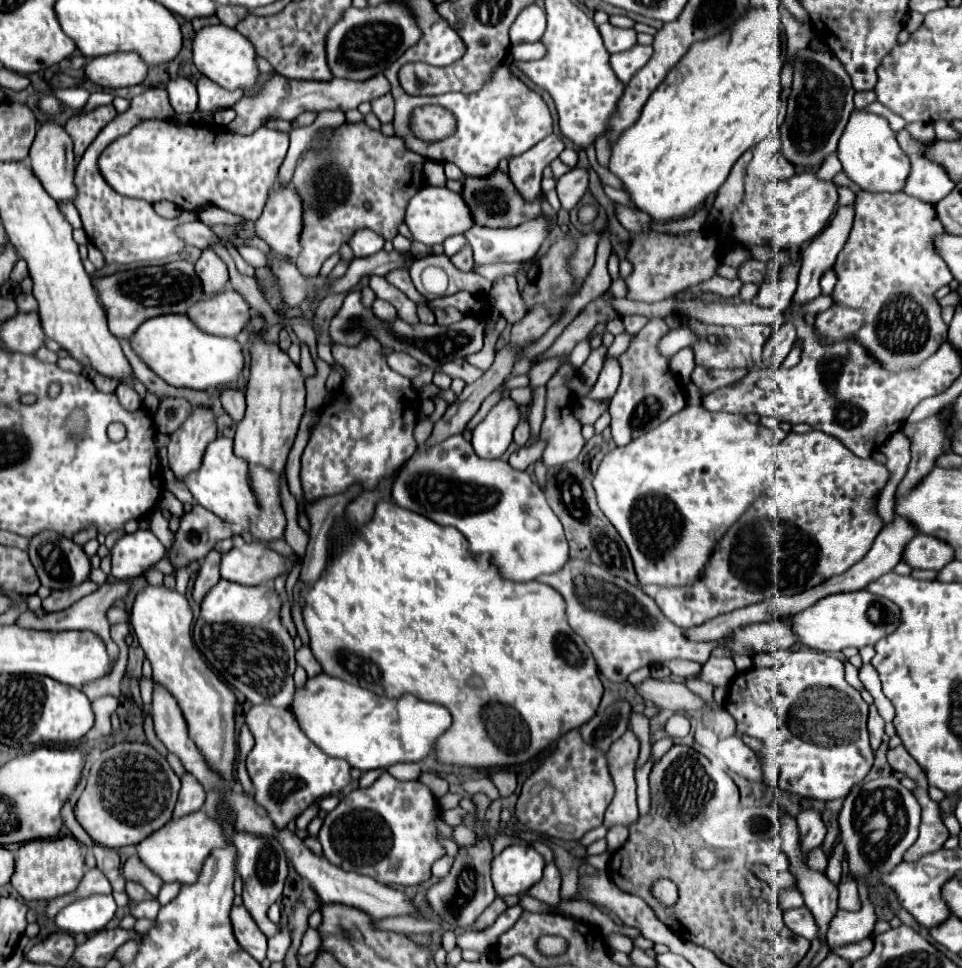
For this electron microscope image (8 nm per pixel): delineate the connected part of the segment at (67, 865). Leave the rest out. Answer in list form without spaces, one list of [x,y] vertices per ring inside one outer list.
[[[58,837],[48,841],[30,841],[20,845],[16,855],[16,871],[12,875],[10,885],[26,899],[26,901],[50,901],[78,889],[86,873],[84,853],[80,843],[74,837]]]

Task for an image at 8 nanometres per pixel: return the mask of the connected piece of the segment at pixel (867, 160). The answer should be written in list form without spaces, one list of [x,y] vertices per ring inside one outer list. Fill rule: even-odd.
[[[854,109],[852,117],[838,143],[838,159],[850,181],[860,185],[864,191],[872,193],[898,193],[902,191],[906,177],[910,173],[910,161],[896,141],[896,133],[890,129],[888,121],[880,115]]]

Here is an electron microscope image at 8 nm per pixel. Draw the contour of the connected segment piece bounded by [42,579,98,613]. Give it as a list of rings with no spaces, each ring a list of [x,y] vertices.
[[[88,579],[88,581],[84,581],[82,585],[78,585],[78,587],[74,587],[74,589],[54,591],[54,593],[50,593],[50,597],[46,597],[46,599],[42,601],[42,609],[44,609],[46,613],[58,613],[58,611],[62,611],[62,609],[68,609],[68,607],[70,607],[72,603],[76,603],[80,597],[84,597],[84,595],[96,591],[96,589],[98,589],[98,585]]]

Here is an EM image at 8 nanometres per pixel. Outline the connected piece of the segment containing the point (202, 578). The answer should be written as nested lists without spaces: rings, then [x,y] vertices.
[[[210,551],[204,557],[204,561],[200,563],[200,571],[198,571],[198,577],[196,577],[194,589],[192,589],[192,599],[200,605],[202,597],[218,581],[220,581],[220,553],[218,551]]]

